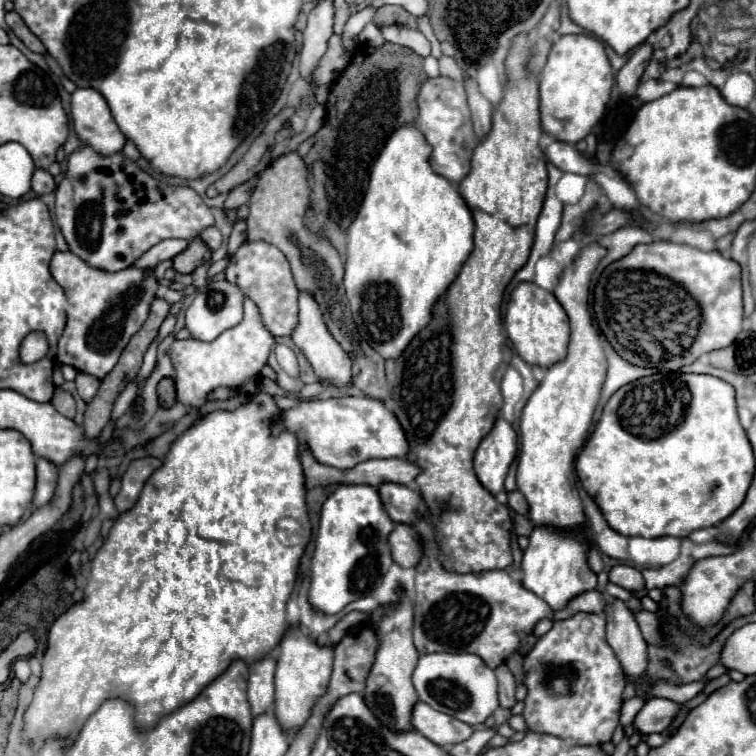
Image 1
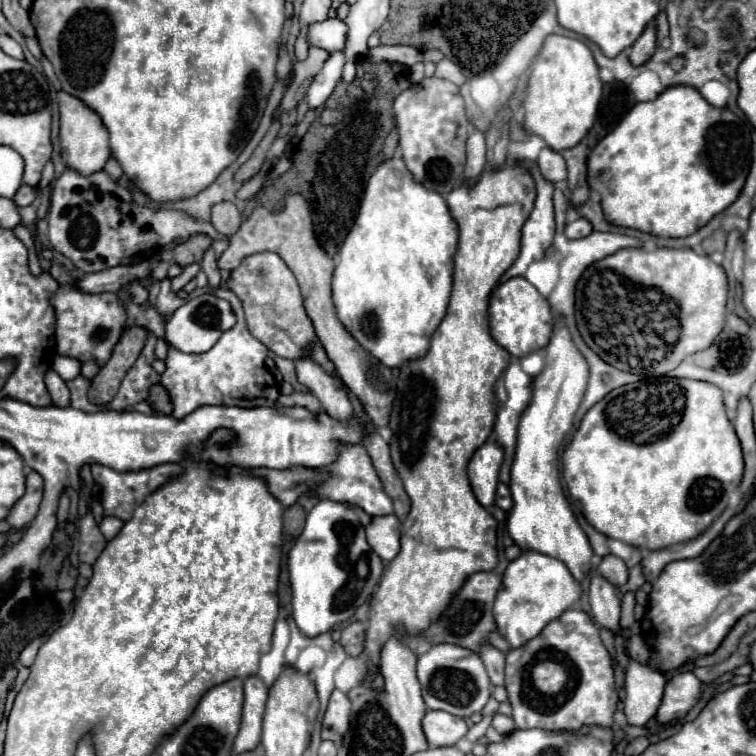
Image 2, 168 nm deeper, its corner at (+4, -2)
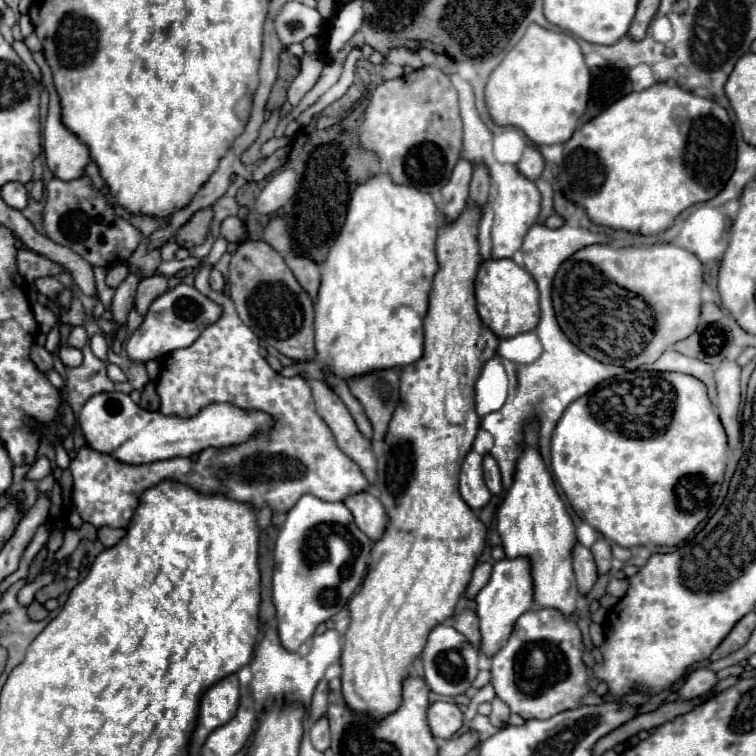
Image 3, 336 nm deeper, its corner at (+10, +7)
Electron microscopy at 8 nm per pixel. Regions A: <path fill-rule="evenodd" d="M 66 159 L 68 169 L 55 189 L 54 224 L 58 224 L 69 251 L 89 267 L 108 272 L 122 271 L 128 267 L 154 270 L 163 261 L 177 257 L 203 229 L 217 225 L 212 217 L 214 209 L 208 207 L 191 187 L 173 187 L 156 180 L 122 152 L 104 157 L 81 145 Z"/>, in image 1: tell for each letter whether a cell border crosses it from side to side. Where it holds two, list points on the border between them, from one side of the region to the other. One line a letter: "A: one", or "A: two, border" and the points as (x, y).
A: two, border (188, 242), (184, 238), (165, 238), (160, 240), (146, 250), (131, 266)

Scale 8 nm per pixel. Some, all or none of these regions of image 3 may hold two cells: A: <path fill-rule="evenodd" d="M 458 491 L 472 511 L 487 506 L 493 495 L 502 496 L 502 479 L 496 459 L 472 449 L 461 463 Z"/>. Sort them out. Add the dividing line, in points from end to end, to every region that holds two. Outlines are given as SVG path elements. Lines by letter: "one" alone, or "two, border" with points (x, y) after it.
A: two, border (483, 456), (481, 462), (483, 480), (492, 495)

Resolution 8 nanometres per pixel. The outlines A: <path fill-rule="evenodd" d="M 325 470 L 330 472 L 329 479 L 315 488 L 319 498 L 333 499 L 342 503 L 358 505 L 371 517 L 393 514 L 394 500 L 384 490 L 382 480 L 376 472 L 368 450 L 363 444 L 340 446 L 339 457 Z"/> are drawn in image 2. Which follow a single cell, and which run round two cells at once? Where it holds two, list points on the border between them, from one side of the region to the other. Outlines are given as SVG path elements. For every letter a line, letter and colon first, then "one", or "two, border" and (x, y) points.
A: one

